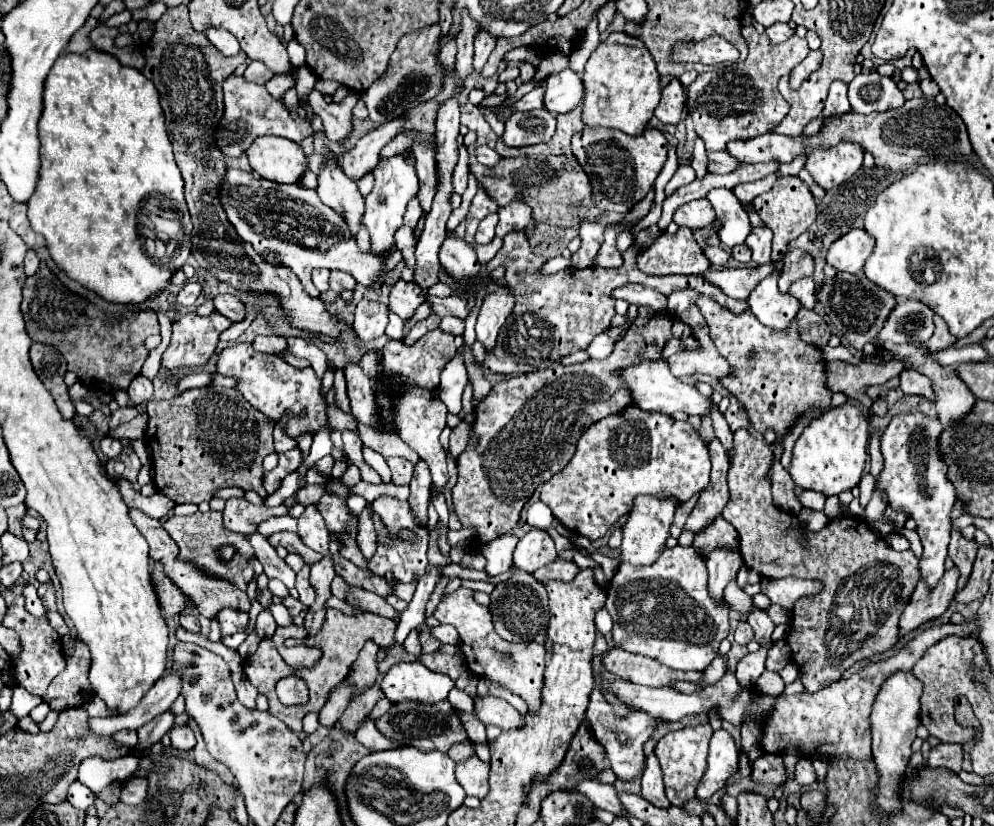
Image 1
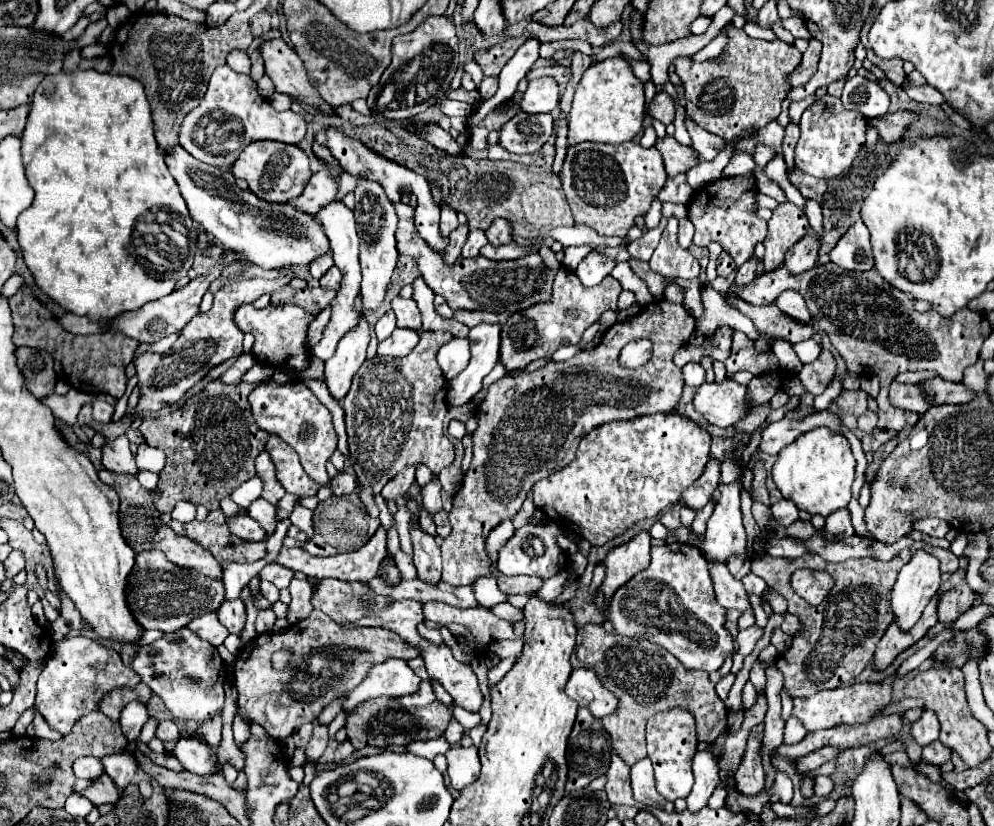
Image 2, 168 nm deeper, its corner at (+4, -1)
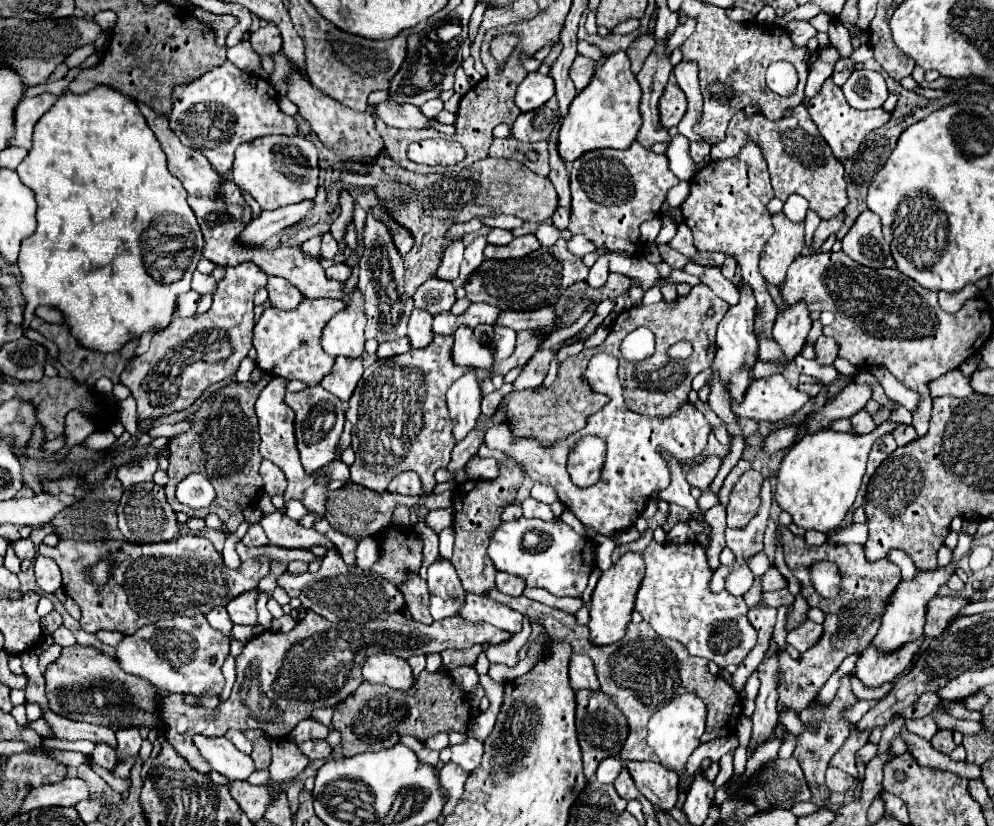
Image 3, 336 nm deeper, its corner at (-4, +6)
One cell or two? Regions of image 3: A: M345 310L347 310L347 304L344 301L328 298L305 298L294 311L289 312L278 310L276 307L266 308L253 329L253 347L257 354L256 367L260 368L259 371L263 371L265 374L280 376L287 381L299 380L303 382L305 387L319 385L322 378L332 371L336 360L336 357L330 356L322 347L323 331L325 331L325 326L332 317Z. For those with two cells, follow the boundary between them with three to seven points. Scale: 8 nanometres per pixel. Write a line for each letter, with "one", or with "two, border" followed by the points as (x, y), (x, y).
A: one

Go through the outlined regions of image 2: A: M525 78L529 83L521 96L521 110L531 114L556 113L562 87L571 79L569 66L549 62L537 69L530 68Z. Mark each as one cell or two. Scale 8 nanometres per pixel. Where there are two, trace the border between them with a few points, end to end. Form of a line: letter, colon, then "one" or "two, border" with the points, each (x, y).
A: two, border (529, 82), (534, 78), (548, 75), (561, 87)

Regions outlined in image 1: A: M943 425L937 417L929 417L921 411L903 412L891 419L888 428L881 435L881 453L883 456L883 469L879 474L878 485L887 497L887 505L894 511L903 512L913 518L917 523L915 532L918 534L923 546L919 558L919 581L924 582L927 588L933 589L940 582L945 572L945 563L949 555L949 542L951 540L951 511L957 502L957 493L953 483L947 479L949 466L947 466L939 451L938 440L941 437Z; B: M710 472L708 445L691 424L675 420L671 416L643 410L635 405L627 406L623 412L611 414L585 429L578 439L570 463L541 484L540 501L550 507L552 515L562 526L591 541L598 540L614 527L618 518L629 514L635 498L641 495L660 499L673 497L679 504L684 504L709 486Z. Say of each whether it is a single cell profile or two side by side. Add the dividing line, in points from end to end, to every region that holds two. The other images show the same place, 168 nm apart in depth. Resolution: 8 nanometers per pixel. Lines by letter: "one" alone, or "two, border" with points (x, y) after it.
A: one
B: one

